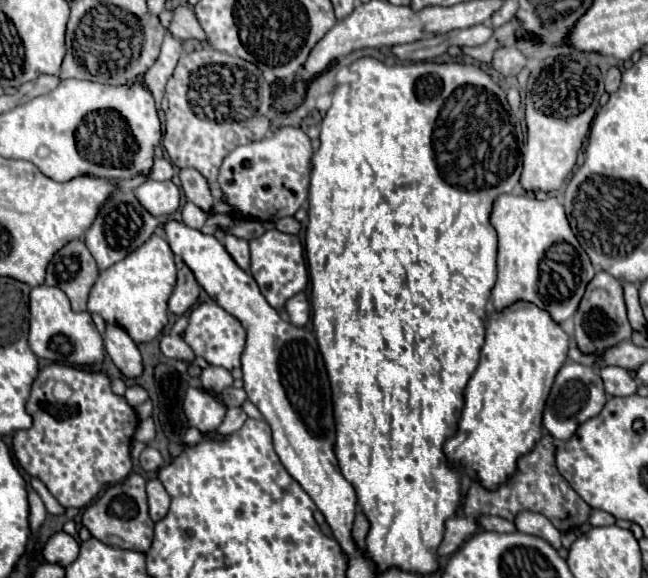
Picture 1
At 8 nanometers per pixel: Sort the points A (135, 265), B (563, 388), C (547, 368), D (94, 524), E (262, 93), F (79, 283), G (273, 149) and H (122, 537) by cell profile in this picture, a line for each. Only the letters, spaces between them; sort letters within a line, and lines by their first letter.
A
B
C
D H
E
F
G

